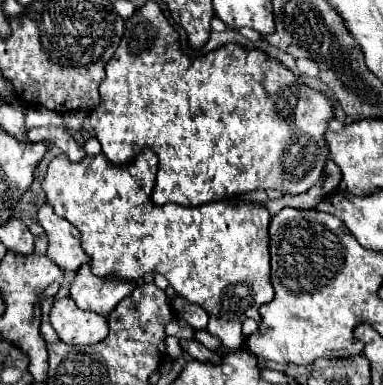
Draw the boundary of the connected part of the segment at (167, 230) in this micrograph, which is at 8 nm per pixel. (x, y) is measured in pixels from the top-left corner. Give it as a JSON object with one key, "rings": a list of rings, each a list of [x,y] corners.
{"rings":[[[143,151],[141,155],[137,155],[137,159],[129,165],[113,165],[105,159],[105,155],[97,155],[97,157],[85,157],[79,163],[71,163],[69,157],[65,157],[65,153],[57,155],[55,159],[51,159],[45,181],[43,181],[43,191],[47,195],[47,201],[53,205],[55,213],[61,215],[63,219],[67,219],[71,225],[75,225],[81,233],[81,247],[83,251],[91,257],[91,271],[97,277],[105,277],[105,279],[123,279],[123,281],[137,281],[141,277],[145,277],[147,273],[161,273],[169,285],[175,289],[177,295],[181,295],[183,299],[201,305],[211,317],[217,319],[229,319],[229,321],[245,321],[247,317],[259,321],[259,307],[263,303],[269,303],[273,299],[273,287],[269,281],[269,211],[265,207],[261,207],[259,203],[247,203],[247,201],[215,201],[215,203],[207,203],[201,207],[179,207],[179,205],[163,205],[157,207],[151,203],[151,191],[153,191],[153,181],[157,175],[157,165],[159,159],[153,151]]]}

